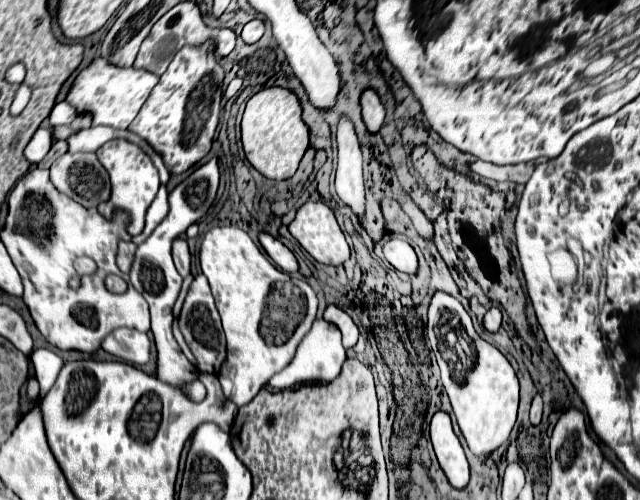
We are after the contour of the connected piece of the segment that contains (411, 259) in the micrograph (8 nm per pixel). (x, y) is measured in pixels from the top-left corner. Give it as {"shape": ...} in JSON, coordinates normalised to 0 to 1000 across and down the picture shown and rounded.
{"shape":[[[622,476],[622,484],[606,484],[600,492],[600,516],[625,544],[647,548],[653,540],[653,512],[647,496],[628,476]]]}

